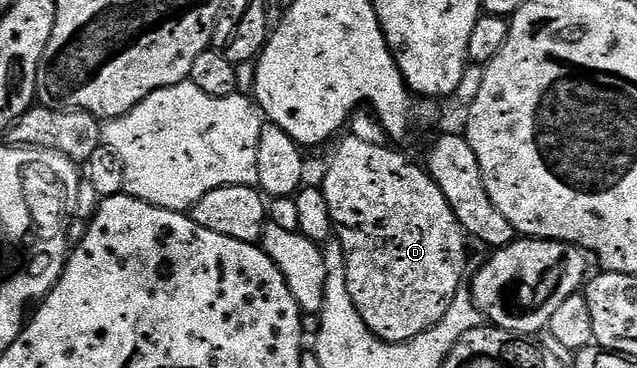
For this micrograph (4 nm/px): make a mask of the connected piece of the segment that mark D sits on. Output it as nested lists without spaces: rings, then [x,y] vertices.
[[[349,136],[346,140],[341,140],[333,148],[333,153],[329,156],[329,165],[325,168],[325,177],[319,181],[319,187],[327,200],[327,210],[331,214],[335,240],[341,243],[341,248],[349,252],[343,261],[345,270],[345,285],[351,294],[351,302],[355,310],[363,318],[363,322],[381,340],[388,344],[402,344],[408,340],[413,340],[419,334],[426,332],[431,326],[435,326],[443,317],[449,305],[453,303],[455,297],[459,295],[457,288],[461,284],[461,271],[465,268],[465,240],[466,233],[461,231],[461,224],[455,218],[447,198],[443,198],[443,190],[429,177],[428,171],[417,164],[412,164],[401,152],[396,152],[388,143],[372,144],[369,140],[360,140],[357,136]]]

